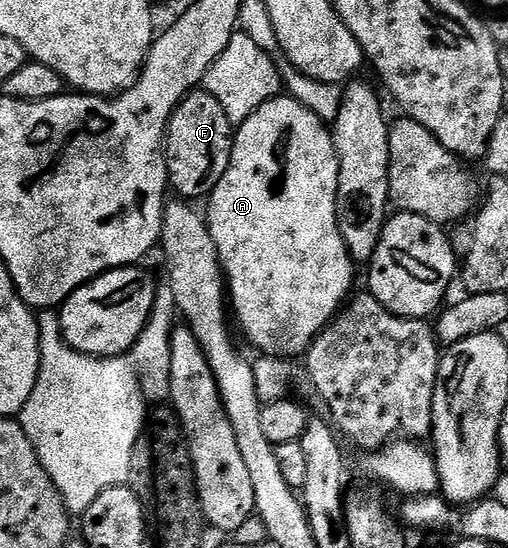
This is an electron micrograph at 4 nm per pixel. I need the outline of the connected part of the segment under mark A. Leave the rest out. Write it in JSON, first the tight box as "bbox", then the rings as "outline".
{"bbox":[206,95,354,359],"outline":[[[281,95],[258,107],[235,130],[230,167],[207,198],[206,220],[224,269],[231,312],[235,320],[240,320],[249,343],[261,349],[261,354],[281,359],[307,354],[312,341],[353,292],[354,262],[336,222],[339,170],[329,126],[290,96]]]}

